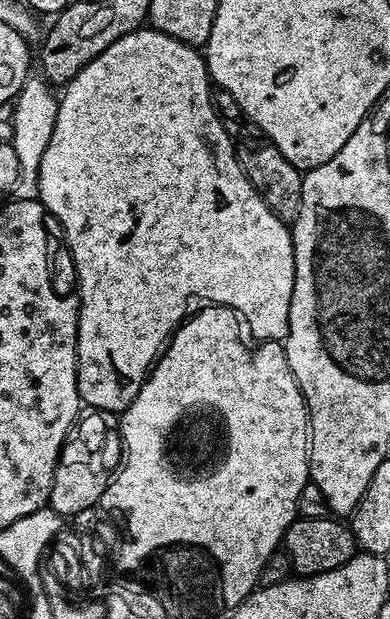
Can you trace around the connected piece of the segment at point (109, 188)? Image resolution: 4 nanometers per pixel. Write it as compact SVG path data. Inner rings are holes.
M142 26L137 31L128 32L125 36L120 36L115 42L111 42L111 46L107 46L107 50L103 50L103 54L99 54L94 60L87 62L87 66L83 66L83 70L79 70L79 74L75 74L75 78L64 85L63 92L65 92L65 97L63 95L60 97L57 106L55 130L51 130L51 142L47 142L47 150L43 154L43 162L39 162L39 199L44 204L46 213L52 219L54 216L61 223L61 228L65 231L63 240L67 245L67 252L69 248L70 254L73 255L73 268L77 271L77 284L81 287L81 298L79 297L79 307L77 308L77 389L81 395L82 405L98 412L120 414L131 406L131 402L139 394L142 386L145 385L145 378L149 375L155 361L158 359L161 336L165 336L165 332L169 332L169 328L173 328L173 324L177 321L177 316L183 315L185 307L193 301L204 302L207 298L229 300L229 304L234 304L236 308L241 308L241 312L249 312L249 316L253 316L253 320L257 320L257 328L261 332L261 336L280 336L284 340L285 335L289 333L289 307L291 306L291 294L293 293L293 279L295 278L295 270L293 269L293 234L290 225L283 223L269 209L267 202L263 202L263 198L257 193L255 186L251 186L251 182L245 177L245 172L241 169L238 149L233 149L233 140L229 137L229 132L225 129L224 122L217 117L217 112L213 109L213 96L209 93L209 88L211 89L211 81L209 79L209 69L205 66L204 55L198 49L191 47L190 44L179 42L167 34L158 32L152 26Z

